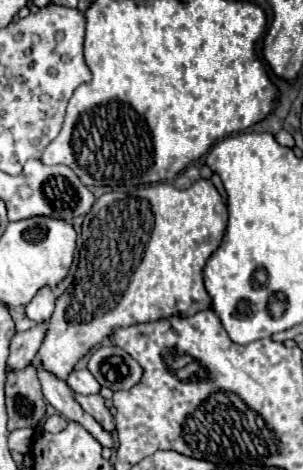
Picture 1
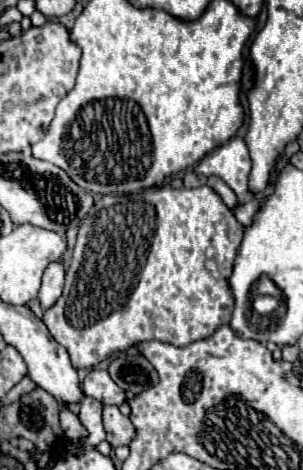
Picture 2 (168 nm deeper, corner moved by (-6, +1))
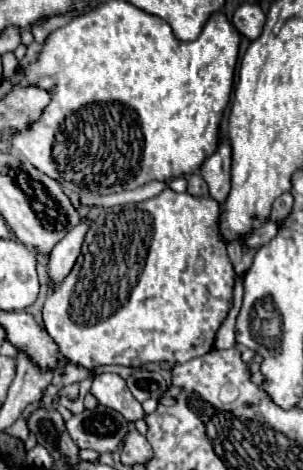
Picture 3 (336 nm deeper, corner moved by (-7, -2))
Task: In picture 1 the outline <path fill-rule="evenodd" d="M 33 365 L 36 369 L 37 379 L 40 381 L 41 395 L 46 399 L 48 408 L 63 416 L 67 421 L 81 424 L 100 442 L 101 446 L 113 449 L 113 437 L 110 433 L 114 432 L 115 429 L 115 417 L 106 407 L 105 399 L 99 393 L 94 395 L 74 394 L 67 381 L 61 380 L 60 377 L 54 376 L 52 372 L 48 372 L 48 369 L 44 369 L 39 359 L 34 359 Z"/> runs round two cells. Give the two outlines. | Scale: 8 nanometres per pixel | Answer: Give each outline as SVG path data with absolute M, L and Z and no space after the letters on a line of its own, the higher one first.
M34 359L33 365L37 379L40 381L41 395L46 399L48 408L63 416L67 421L81 424L100 442L101 446L113 449L113 437L109 432L103 430L88 412L82 409L67 381L61 380L52 372L48 372L48 369L44 369L39 359Z
M99 393L94 395L74 395L82 409L88 412L103 430L109 433L114 432L115 417L112 416L110 410L106 407L105 399Z

